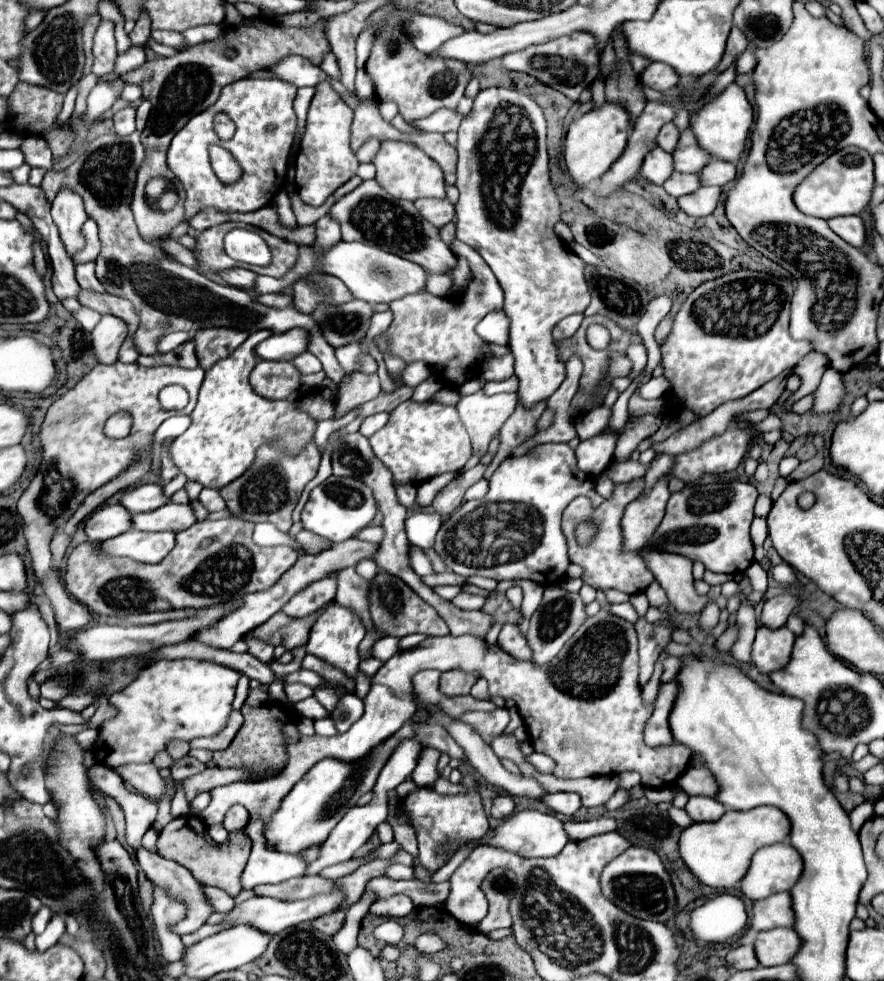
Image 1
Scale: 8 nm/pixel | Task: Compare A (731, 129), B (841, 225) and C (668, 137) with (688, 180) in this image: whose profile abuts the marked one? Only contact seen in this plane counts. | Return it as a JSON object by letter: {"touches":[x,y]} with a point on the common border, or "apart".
{"A":"apart","B":"apart","C":"apart"}

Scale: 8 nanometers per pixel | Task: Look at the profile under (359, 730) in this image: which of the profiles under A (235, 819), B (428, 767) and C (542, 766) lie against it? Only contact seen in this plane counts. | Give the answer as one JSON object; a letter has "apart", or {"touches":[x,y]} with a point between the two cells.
{"A":{"touches":[243,807]},"B":"apart","C":{"touches":[549,757]}}

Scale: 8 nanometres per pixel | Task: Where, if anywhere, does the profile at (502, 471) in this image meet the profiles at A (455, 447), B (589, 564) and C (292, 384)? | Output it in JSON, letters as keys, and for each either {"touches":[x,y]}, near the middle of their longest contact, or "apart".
{"A":"apart","B":{"touches":[562,529]},"C":"apart"}

